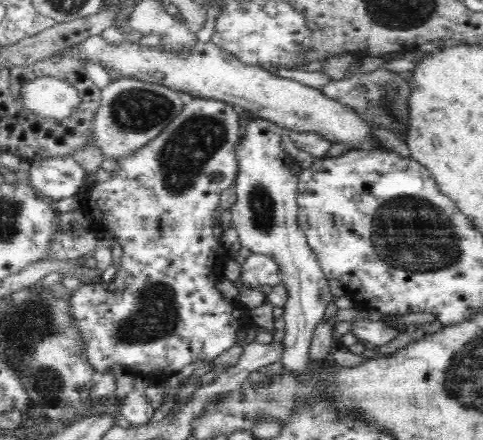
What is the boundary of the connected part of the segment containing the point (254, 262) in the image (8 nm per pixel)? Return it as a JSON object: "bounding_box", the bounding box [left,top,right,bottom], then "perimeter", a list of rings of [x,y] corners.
{"bounding_box":[236,253,283,290],"perimeter":[[[252,253],[242,264],[242,275],[236,282],[255,290],[260,286],[274,287],[283,282],[282,271],[270,255]]]}

